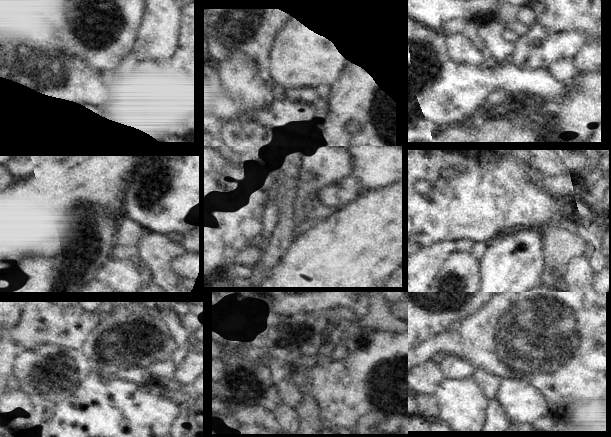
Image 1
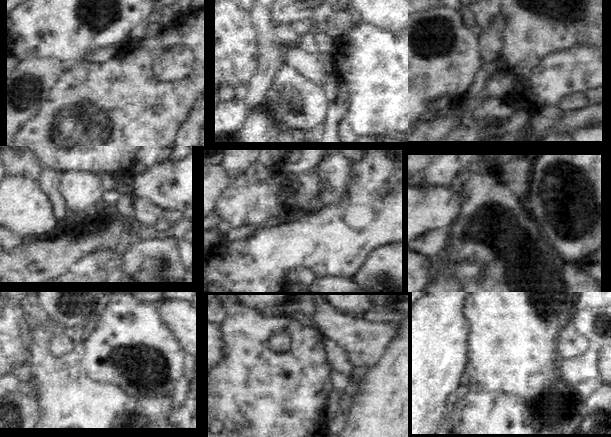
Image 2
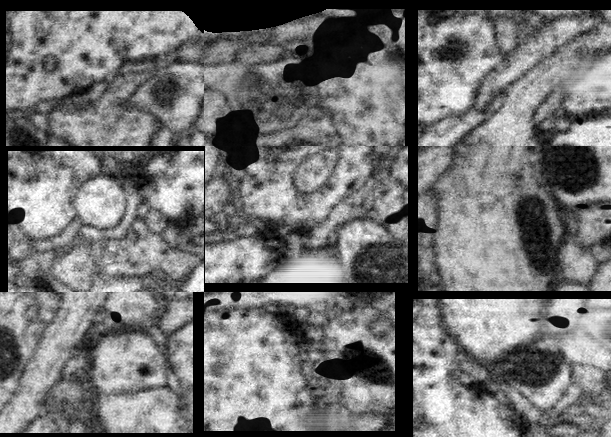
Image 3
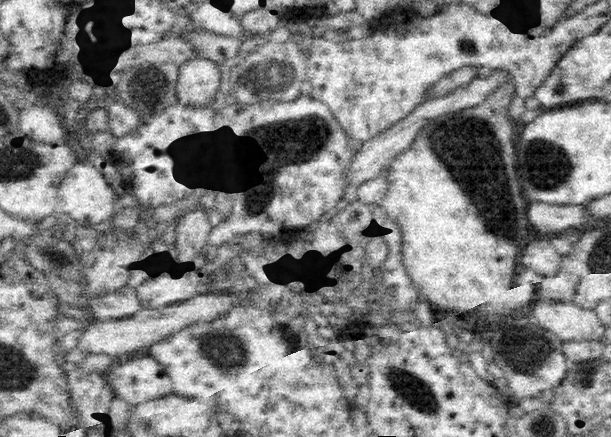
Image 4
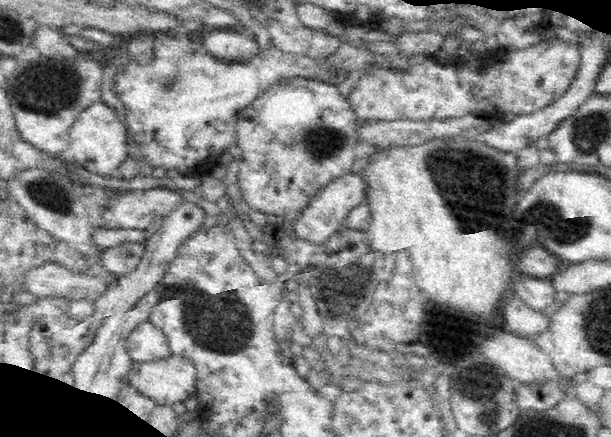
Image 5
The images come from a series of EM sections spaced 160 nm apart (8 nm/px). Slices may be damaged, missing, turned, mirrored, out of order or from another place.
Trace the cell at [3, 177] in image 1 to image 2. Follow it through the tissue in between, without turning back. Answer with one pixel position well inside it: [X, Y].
[394, 277]

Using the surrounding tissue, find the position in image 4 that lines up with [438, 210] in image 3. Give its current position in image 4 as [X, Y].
[417, 214]

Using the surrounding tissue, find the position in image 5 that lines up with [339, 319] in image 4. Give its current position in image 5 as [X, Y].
[338, 321]

